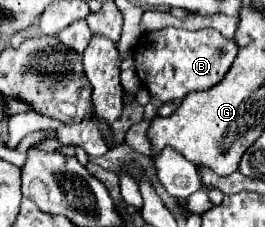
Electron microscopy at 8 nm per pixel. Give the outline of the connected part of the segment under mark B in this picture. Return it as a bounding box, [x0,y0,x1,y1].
[134,29,238,103]

